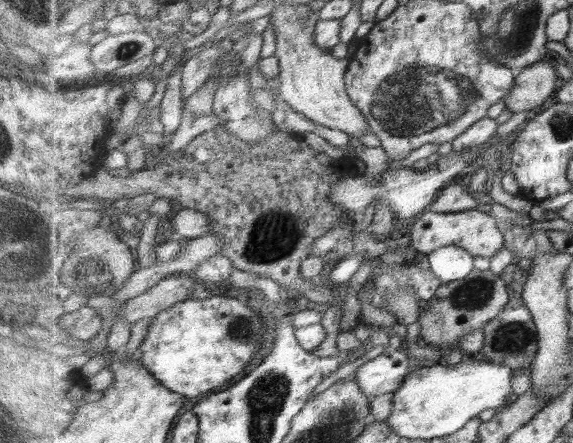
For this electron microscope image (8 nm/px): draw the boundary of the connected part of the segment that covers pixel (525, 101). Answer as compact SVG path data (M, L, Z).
M540 61L526 67L517 76L514 89L506 96L505 108L514 113L539 108L556 91L556 80L556 68L550 62Z

